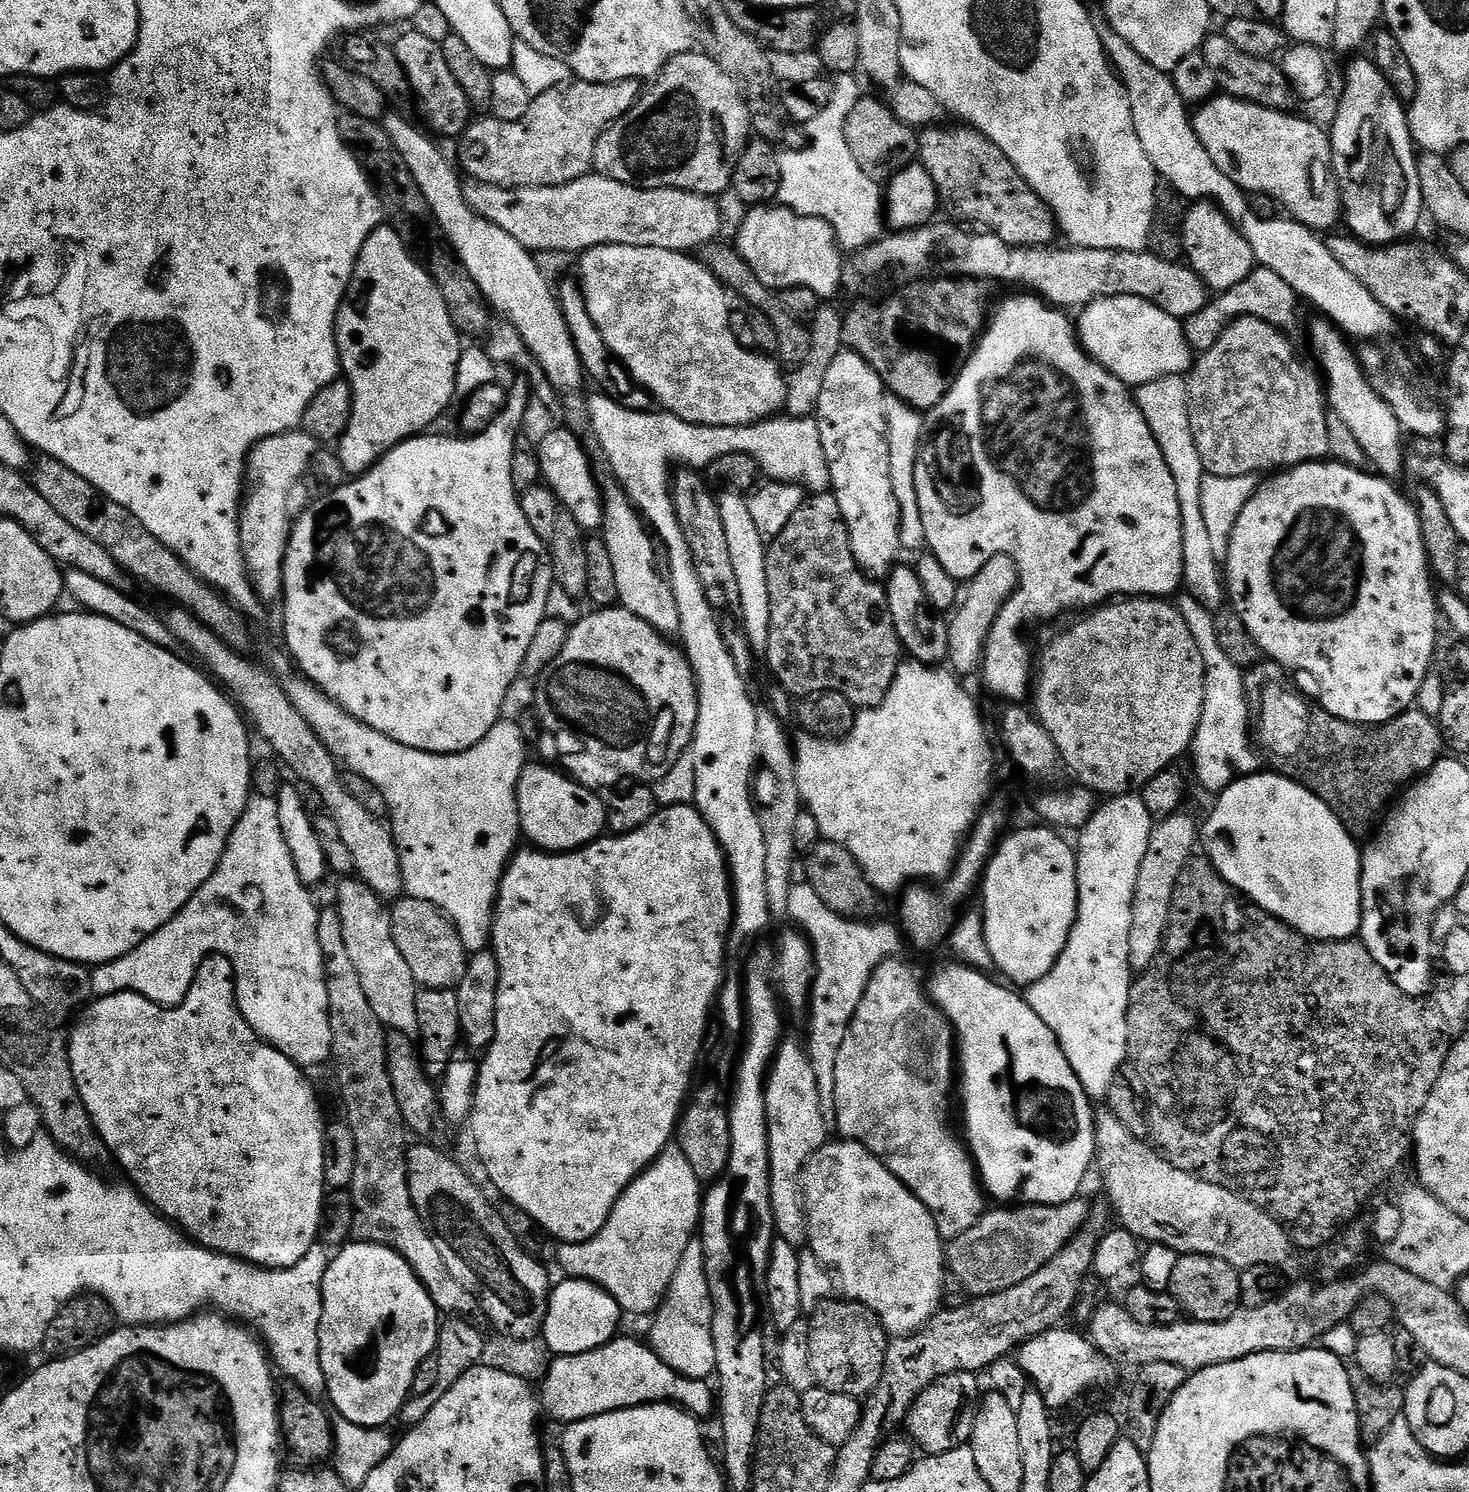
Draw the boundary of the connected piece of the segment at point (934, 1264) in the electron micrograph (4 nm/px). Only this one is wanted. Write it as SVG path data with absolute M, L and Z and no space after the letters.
M836 1138L822 1145L809 1160L804 1161L804 1172L800 1176L800 1186L804 1201L804 1215L808 1218L810 1250L838 1277L839 1287L840 1284L844 1287L843 1295L847 1299L855 1300L857 1304L869 1308L882 1322L889 1337L908 1336L911 1332L917 1332L918 1329L923 1328L936 1315L946 1296L946 1242L940 1237L936 1219L932 1217L932 1211L905 1184L898 1178L894 1178L894 1174L890 1174L890 1170L886 1170L883 1162L874 1154L870 1154L870 1150L866 1150L866 1146L843 1138Z

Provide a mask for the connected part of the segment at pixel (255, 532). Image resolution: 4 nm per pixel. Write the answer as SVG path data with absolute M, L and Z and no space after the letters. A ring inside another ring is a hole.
M303 430L283 432L259 440L248 456L240 505L240 541L248 578L261 601L279 601L284 594L284 560L293 521L288 520L288 499L296 480L305 479L310 462L318 451L318 441Z

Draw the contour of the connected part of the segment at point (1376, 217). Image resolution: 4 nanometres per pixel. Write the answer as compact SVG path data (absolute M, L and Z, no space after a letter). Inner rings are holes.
M1371 58L1356 60L1348 68L1348 81L1336 108L1336 121L1330 127L1332 141L1332 167L1336 170L1336 183L1340 186L1342 216L1348 220L1347 231L1373 246L1387 246L1403 241L1420 224L1420 212L1425 211L1422 186L1418 186L1418 149L1408 129L1405 105L1394 94L1390 82L1378 70Z

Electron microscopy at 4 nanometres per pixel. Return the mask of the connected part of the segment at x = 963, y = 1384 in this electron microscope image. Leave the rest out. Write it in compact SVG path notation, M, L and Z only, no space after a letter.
M955 1372L936 1380L914 1402L906 1421L907 1435L921 1453L929 1456L946 1454L955 1448L965 1447L972 1439L976 1413L982 1403L982 1391L977 1373Z

